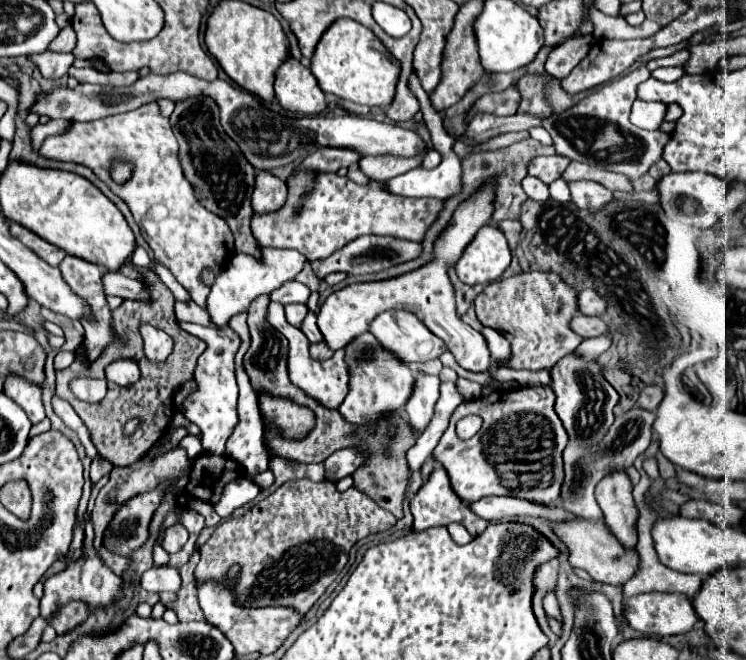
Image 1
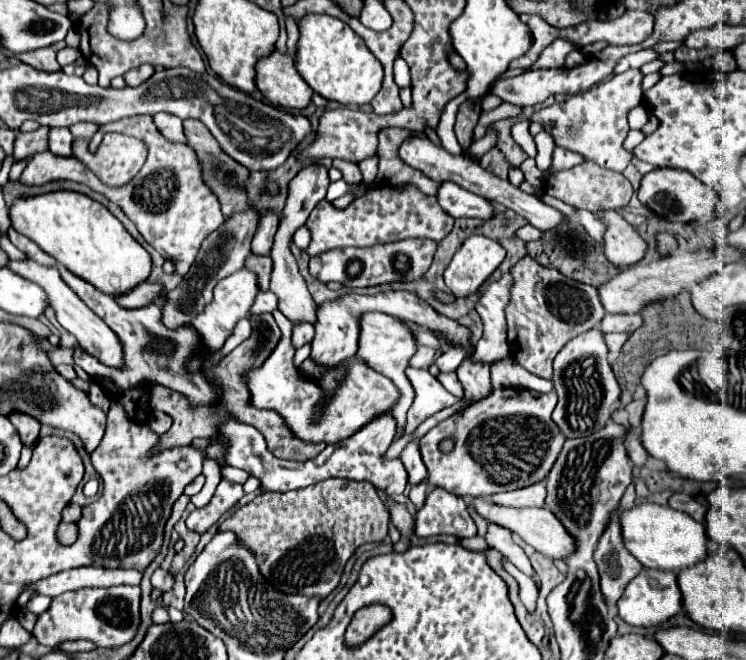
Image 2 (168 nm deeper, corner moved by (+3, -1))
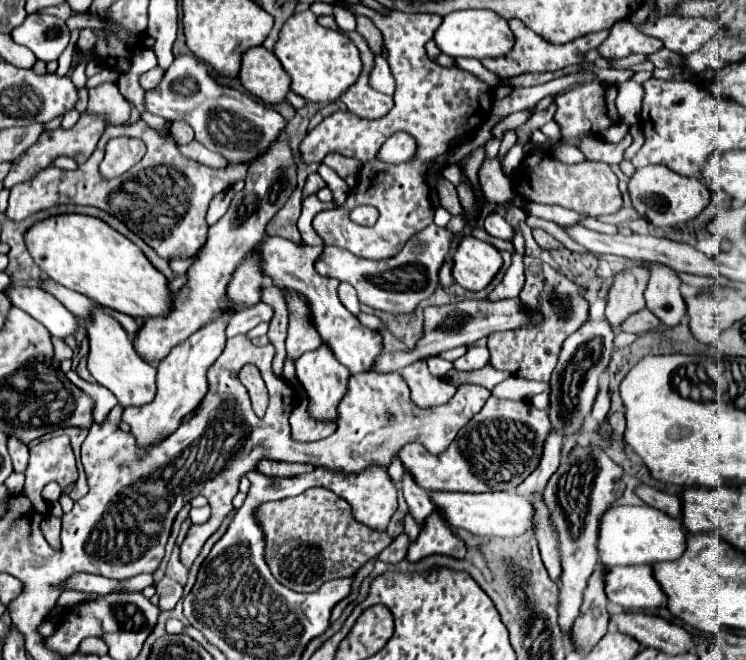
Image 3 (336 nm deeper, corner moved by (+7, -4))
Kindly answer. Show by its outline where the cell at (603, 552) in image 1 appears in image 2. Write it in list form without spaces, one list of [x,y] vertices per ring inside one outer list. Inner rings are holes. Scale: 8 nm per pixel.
[[[475,498],[473,504],[475,504],[477,512],[487,522],[493,522],[493,524],[499,524],[499,526],[505,526],[505,528],[517,532],[527,544],[531,544],[535,550],[539,550],[541,554],[545,554],[553,560],[565,560],[577,550],[575,538],[567,532],[567,528],[555,518],[555,514],[549,508],[521,508],[521,510],[515,510],[515,508],[497,506],[497,504],[489,502],[487,498]]]

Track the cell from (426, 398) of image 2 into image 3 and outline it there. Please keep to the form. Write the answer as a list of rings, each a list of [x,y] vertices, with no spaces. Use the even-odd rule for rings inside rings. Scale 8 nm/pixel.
[[[417,361],[405,369],[401,369],[401,375],[405,377],[409,389],[411,389],[411,399],[419,407],[435,407],[447,403],[457,387],[451,385],[445,379],[439,379],[429,373],[425,361]]]

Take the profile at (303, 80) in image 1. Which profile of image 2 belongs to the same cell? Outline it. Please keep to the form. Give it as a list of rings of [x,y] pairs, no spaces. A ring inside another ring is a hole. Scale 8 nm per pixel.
[[[273,52],[257,62],[259,92],[275,106],[303,110],[311,104],[313,90],[295,68],[295,60],[287,54]]]

